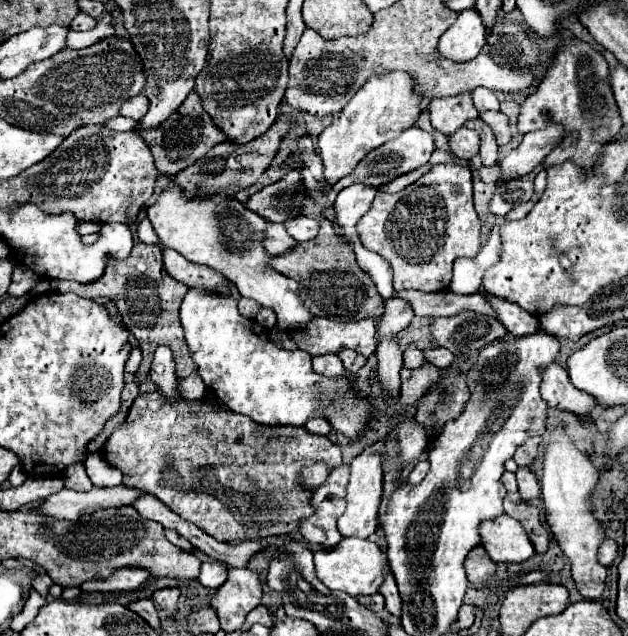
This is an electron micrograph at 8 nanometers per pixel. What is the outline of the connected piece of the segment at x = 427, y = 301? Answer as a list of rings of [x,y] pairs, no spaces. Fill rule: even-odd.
[[[406,289],[406,291],[396,291],[396,297],[410,303],[412,311],[418,317],[454,317],[462,311],[494,315],[494,309],[480,293],[458,295],[452,291],[422,293],[416,289]]]

